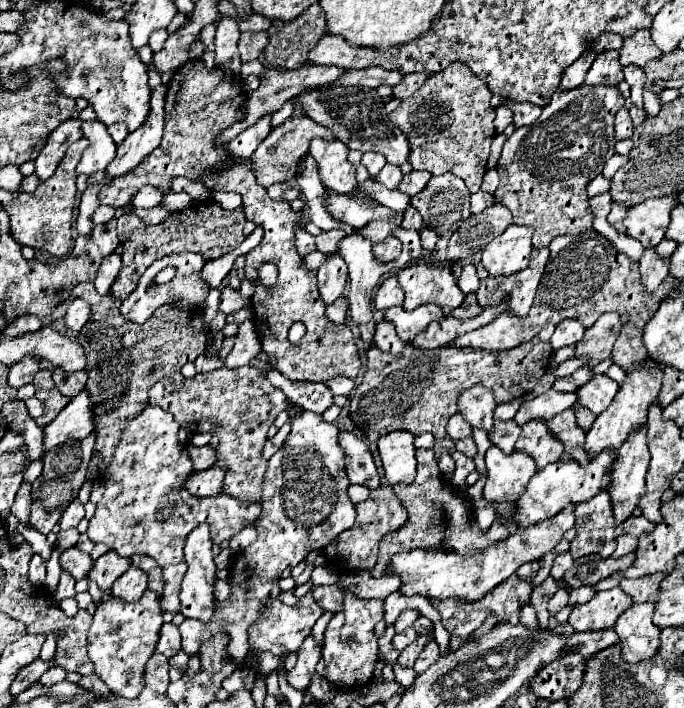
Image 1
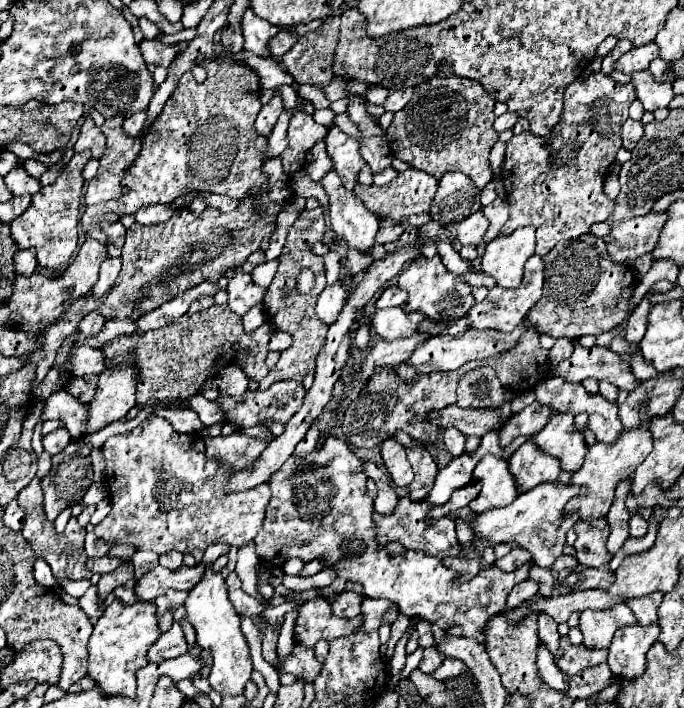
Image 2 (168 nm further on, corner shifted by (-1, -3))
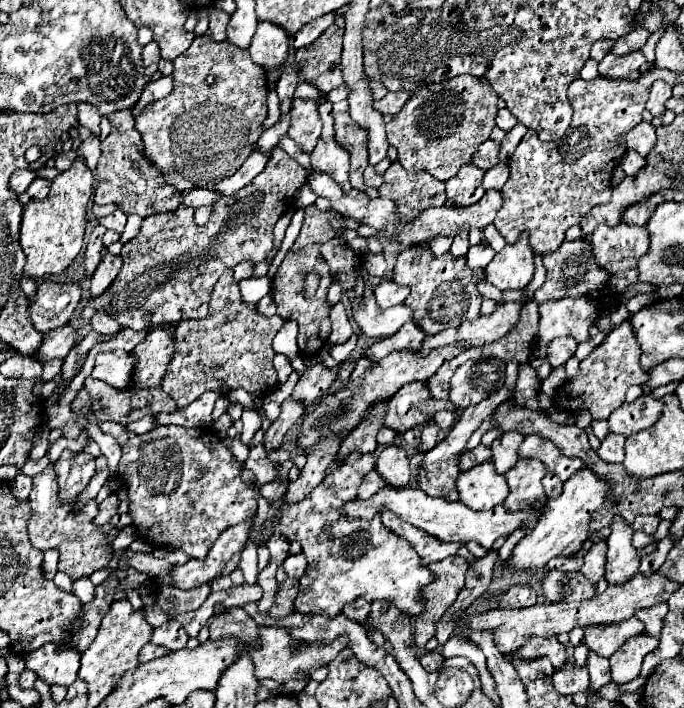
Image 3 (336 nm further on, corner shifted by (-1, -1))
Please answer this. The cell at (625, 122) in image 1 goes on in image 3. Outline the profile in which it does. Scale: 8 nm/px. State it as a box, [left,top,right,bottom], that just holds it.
[627,121,657,157]

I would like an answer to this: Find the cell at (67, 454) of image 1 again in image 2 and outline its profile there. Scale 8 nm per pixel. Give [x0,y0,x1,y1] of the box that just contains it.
[41,455,93,521]

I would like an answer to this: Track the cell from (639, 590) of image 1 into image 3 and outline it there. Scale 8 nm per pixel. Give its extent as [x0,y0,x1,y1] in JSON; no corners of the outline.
[635,605,667,637]

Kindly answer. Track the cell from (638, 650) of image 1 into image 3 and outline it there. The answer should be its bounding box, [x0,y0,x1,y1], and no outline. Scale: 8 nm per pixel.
[609,633,659,683]

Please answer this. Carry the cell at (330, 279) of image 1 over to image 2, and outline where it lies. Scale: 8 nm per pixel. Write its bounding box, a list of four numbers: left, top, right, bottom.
[315,279,347,325]

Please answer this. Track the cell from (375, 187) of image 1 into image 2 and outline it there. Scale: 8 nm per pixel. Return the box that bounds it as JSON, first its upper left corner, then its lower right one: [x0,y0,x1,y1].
[433,239,471,275]

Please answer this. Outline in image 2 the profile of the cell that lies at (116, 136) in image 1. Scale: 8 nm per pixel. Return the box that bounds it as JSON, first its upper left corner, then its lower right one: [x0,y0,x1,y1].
[123,113,145,137]

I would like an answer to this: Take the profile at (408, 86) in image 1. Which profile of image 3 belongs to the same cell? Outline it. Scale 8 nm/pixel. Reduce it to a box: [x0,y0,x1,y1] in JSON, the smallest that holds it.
[373,91,411,113]

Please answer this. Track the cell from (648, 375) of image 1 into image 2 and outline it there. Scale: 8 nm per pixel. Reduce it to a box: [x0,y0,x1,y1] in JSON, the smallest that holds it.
[567,401,653,521]

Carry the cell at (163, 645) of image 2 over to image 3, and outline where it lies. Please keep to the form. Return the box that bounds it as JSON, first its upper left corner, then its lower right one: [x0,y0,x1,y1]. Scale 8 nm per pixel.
[139,643,169,663]

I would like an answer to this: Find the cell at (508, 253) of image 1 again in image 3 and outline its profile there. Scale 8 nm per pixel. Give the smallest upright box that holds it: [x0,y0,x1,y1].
[485,235,535,291]

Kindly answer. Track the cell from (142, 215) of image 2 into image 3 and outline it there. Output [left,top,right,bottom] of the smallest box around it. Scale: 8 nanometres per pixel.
[121,215,143,243]

